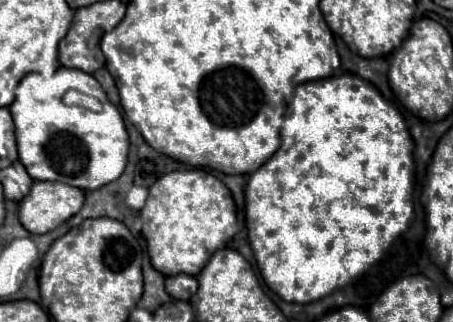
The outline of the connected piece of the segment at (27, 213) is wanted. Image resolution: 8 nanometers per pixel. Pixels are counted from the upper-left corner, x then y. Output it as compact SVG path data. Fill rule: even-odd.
M35 182L29 196L19 204L19 220L31 234L47 234L75 216L85 192L61 182Z

